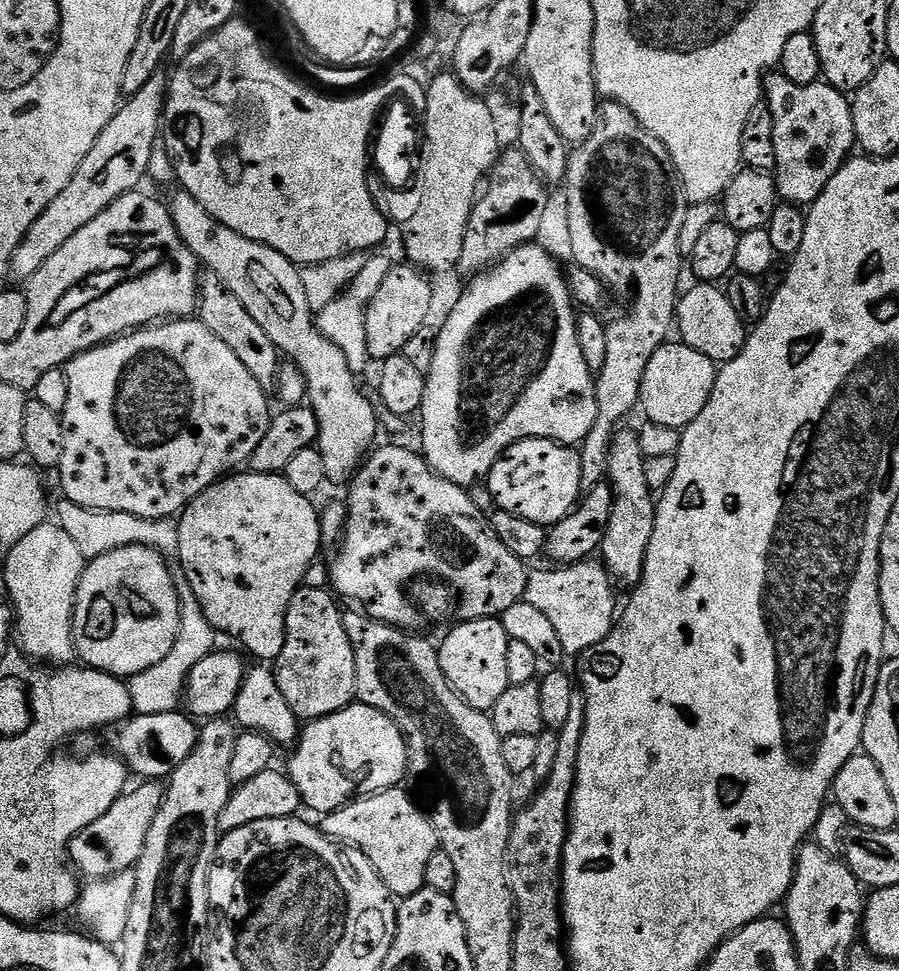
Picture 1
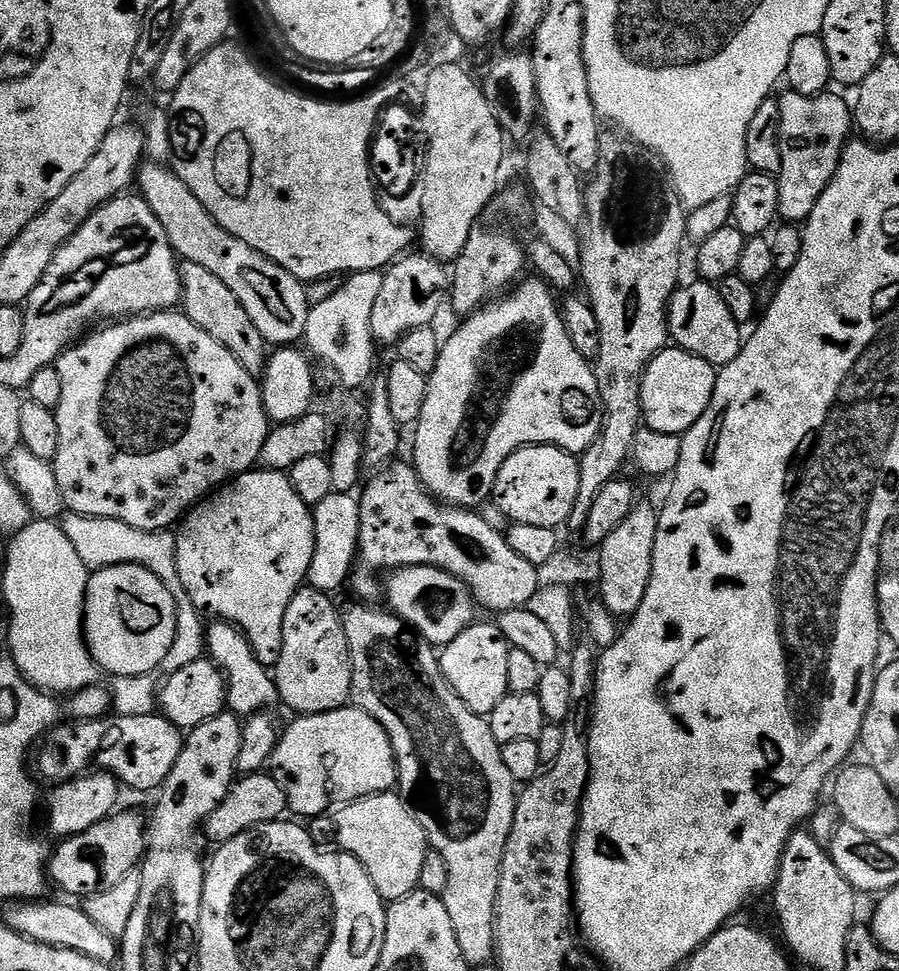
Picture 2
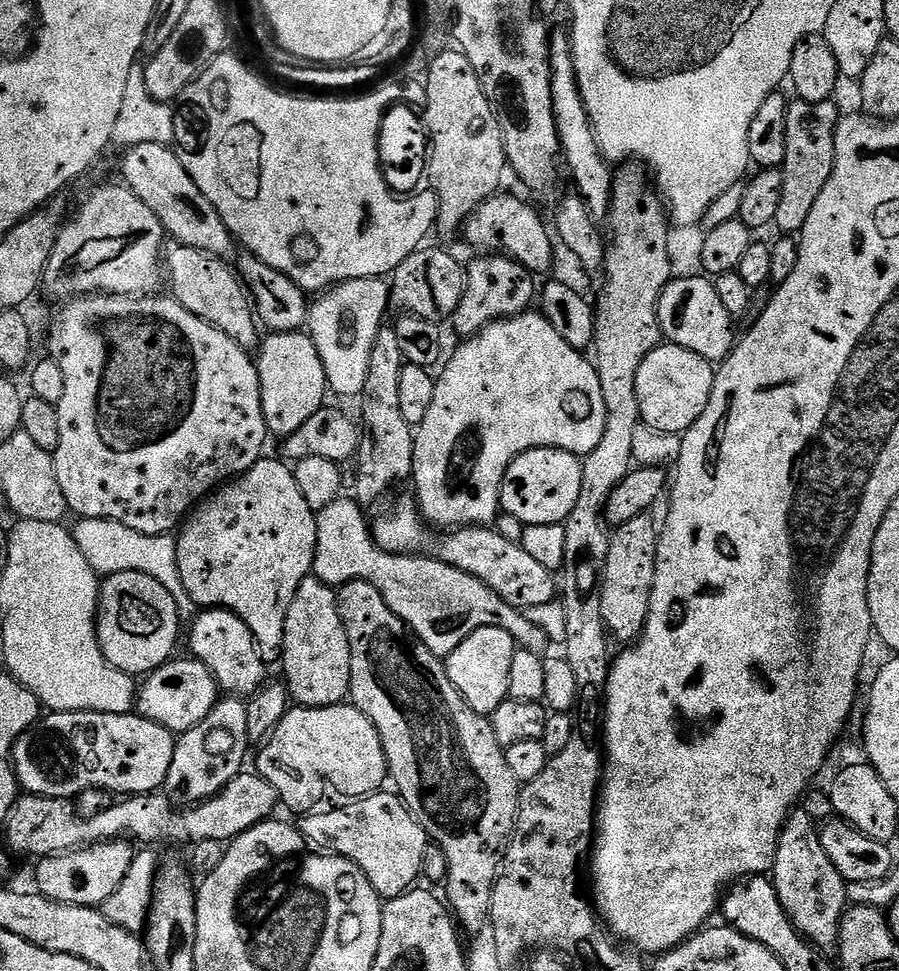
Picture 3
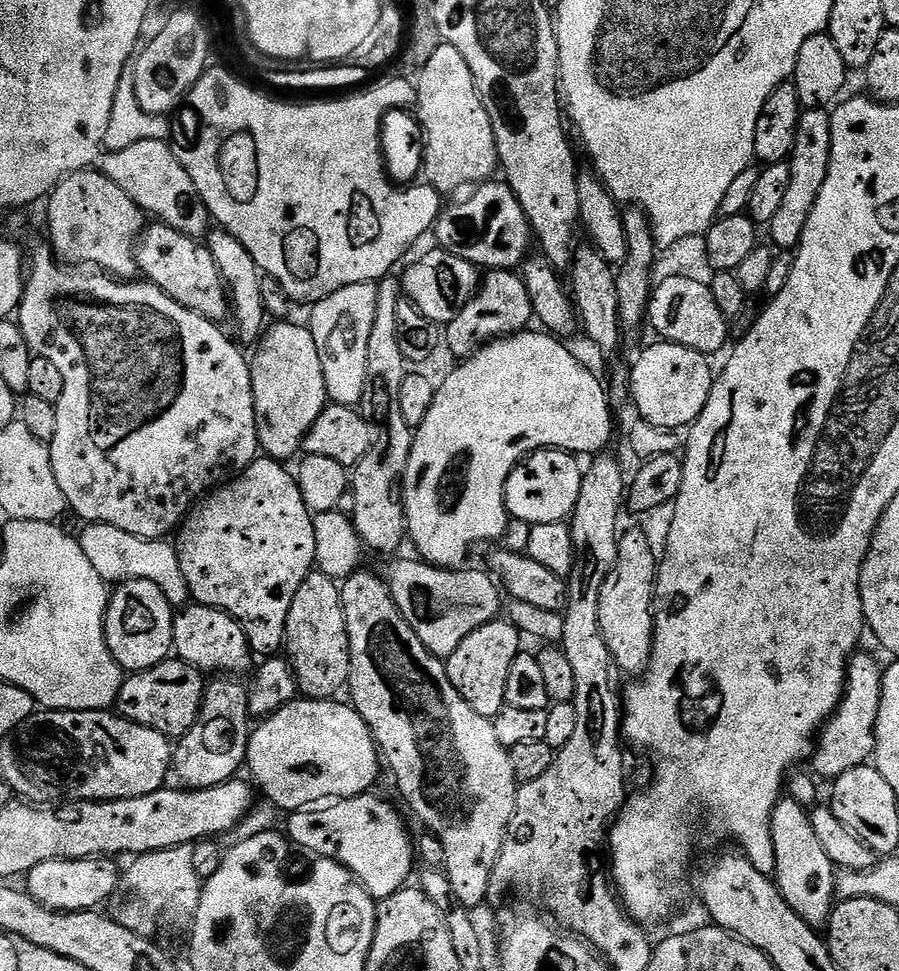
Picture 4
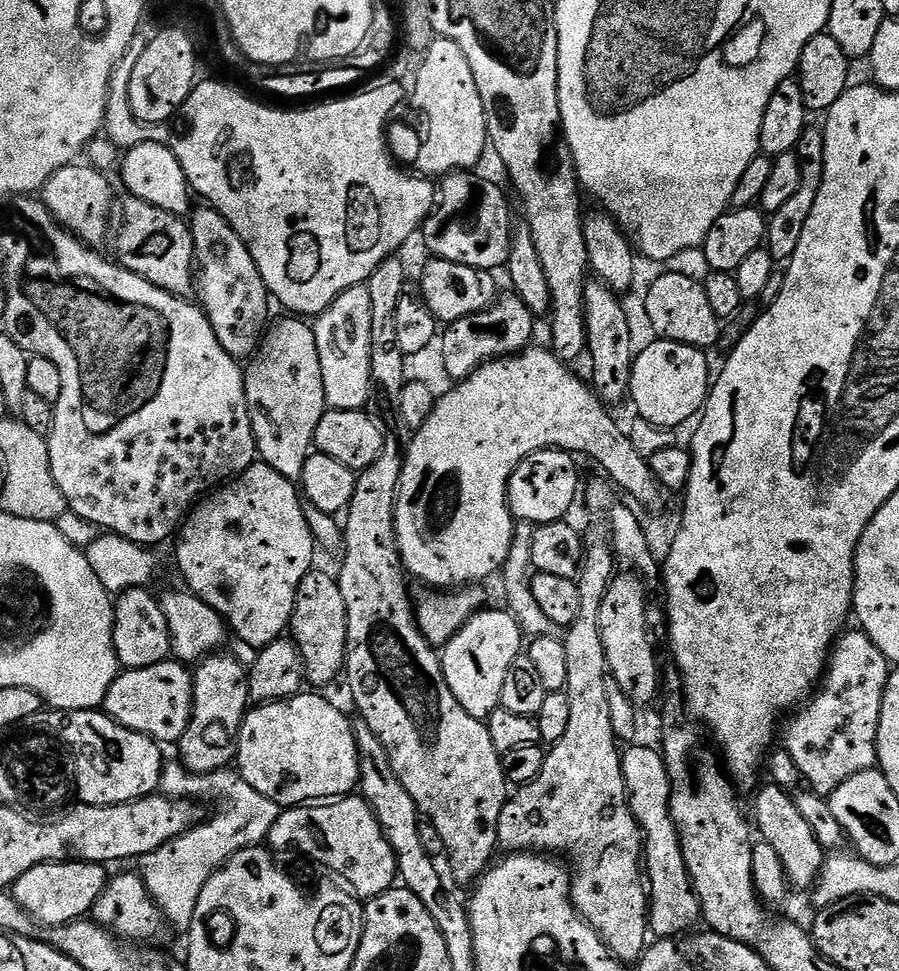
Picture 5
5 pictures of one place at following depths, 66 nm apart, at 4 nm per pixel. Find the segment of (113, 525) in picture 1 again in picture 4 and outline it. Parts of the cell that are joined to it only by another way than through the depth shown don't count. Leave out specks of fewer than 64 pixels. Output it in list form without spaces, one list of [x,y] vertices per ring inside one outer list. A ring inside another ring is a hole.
[[[89,523],[85,528],[88,529],[78,536],[82,554],[86,554],[90,566],[94,566],[94,570],[98,570],[100,577],[109,585],[123,584],[125,580],[154,582],[154,586],[166,594],[173,609],[183,609],[189,603],[188,584],[184,581],[175,543],[167,539],[138,538],[138,534],[126,534],[126,530],[118,530],[118,526],[109,524]]]

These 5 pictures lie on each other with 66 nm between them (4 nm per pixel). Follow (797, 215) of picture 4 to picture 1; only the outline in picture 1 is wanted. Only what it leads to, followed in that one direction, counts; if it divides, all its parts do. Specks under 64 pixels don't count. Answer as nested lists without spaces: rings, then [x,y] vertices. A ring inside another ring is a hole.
[[[772,70],[764,77],[762,100],[774,118],[777,197],[785,204],[811,206],[857,147],[849,97],[827,82],[798,86]]]

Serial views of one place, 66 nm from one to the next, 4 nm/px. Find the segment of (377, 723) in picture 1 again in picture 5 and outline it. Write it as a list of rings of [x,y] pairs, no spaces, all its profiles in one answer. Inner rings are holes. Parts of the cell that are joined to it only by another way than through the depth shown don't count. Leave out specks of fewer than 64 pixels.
[[[301,694],[253,707],[244,717],[240,736],[236,739],[234,764],[247,784],[279,804],[281,809],[343,798],[355,793],[360,782],[360,751],[353,721],[348,721],[324,696]]]

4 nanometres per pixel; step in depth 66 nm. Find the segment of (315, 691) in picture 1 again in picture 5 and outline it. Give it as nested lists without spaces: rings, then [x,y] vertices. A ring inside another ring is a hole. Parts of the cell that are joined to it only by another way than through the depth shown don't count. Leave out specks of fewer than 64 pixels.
[[[313,570],[302,578],[290,625],[290,638],[298,646],[307,683],[332,684],[341,679],[348,659],[348,611],[342,602],[339,579],[328,572]]]

